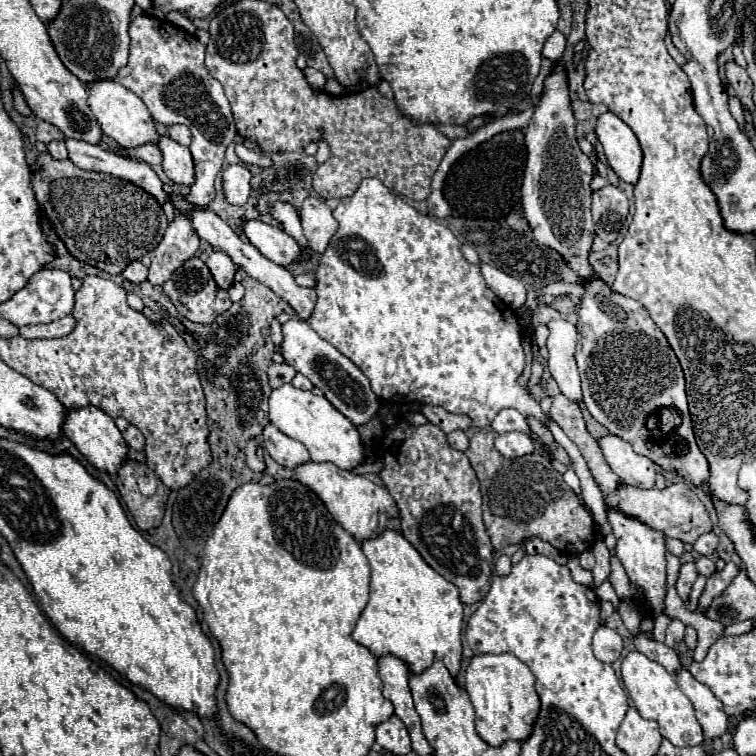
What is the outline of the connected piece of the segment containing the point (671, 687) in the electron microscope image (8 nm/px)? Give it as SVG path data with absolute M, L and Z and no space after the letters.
M630 652L622 662L622 682L640 712L642 718L654 718L660 724L660 734L674 746L696 746L702 744L702 728L694 716L694 706L688 696L678 688L674 674L670 674L658 662L646 658L642 652Z

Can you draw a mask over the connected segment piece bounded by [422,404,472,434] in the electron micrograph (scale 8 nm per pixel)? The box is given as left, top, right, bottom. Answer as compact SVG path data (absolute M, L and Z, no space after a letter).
M422 406L422 414L432 422L436 424L440 430L444 430L446 434L452 432L452 430L468 430L472 428L472 420L464 414L452 414L440 406Z

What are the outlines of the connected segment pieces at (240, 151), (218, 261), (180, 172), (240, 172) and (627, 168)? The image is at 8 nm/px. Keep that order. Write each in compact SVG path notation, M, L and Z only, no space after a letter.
M238 142L238 144L236 144L236 154L238 154L246 164L254 164L254 166L262 166L262 168L272 166L272 160L270 160L264 152L250 150L250 148L248 148L248 146L244 146L242 142Z
M214 250L208 258L206 258L206 266L210 268L214 280L216 280L216 286L220 290L228 290L234 282L234 274L236 274L236 266L234 262L228 258L228 254L224 252L218 252Z
M160 136L156 146L162 152L164 174L176 184L192 186L192 182L194 182L194 162L192 162L190 150L186 146L180 146L178 142L174 142L170 136Z
M228 166L222 172L222 188L224 196L230 204L242 206L250 196L250 172L246 166Z
M612 112L598 116L596 136L612 170L628 184L636 184L640 176L642 150L634 132Z

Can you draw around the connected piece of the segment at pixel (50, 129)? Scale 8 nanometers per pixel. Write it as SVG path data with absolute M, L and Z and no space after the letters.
M40 120L38 122L38 128L36 128L36 140L48 144L50 140L64 140L64 134L56 126L52 126L50 122Z

